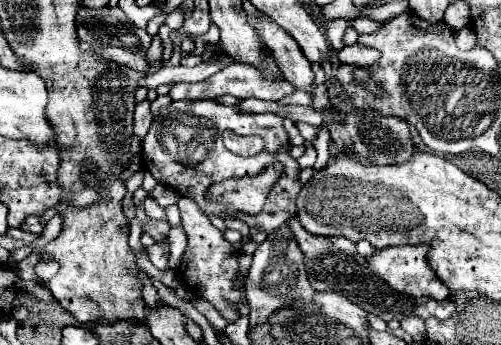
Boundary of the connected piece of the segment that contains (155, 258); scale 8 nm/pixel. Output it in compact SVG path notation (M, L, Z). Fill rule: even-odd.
M155 244L147 248L151 264L155 264L157 270L169 270L169 246L167 244Z

